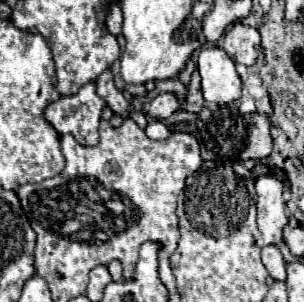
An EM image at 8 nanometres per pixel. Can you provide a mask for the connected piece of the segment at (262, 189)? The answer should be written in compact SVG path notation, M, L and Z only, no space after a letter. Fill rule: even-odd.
M273 175L257 177L257 225L261 231L261 239L257 241L259 247L265 245L279 245L283 241L283 227L287 225L285 215L285 201L281 197L283 183Z

